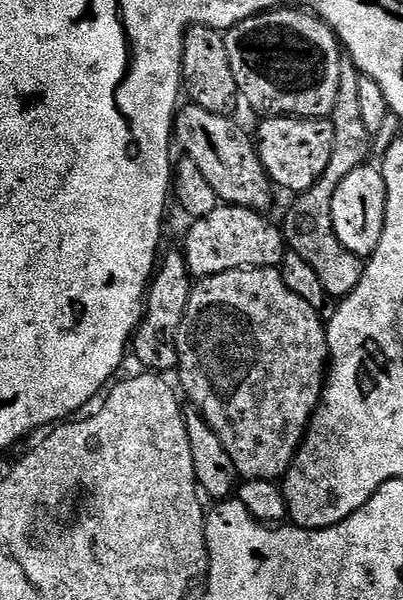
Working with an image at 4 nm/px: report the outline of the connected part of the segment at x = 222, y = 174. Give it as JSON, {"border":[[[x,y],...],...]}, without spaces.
{"border":[[[193,103],[183,104],[174,119],[173,140],[177,148],[179,145],[183,149],[181,152],[200,167],[212,191],[216,191],[219,202],[265,214],[266,208],[274,201],[275,186],[258,158],[255,138],[237,129],[230,119],[225,113],[204,111],[204,107]]]}

